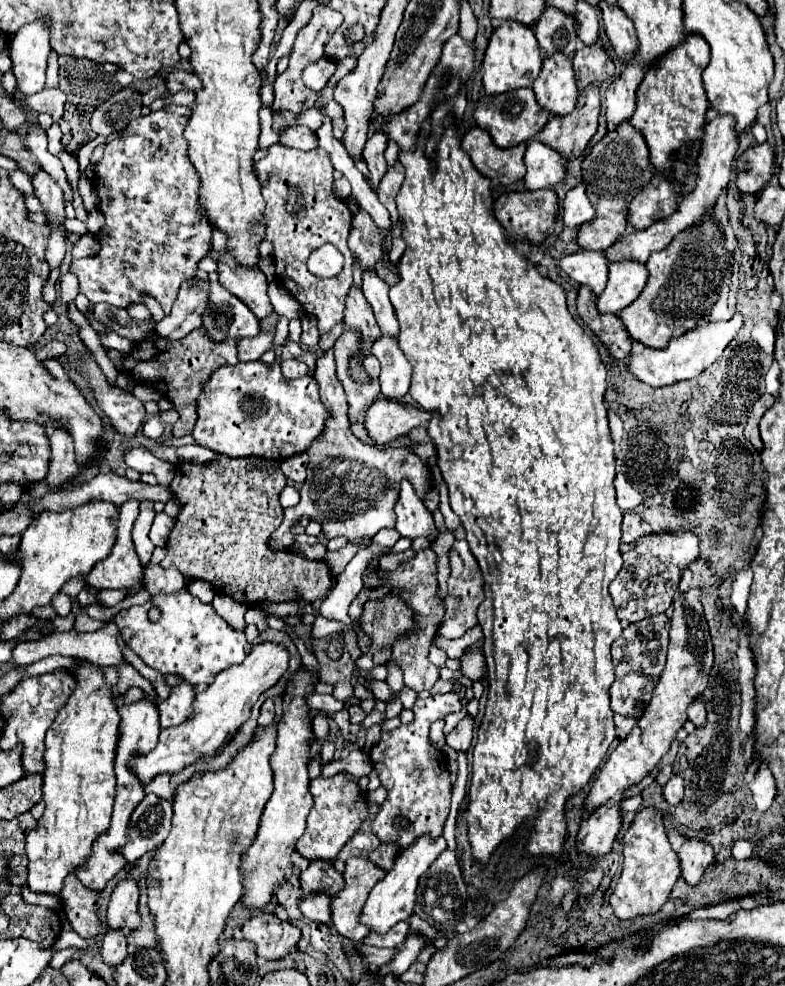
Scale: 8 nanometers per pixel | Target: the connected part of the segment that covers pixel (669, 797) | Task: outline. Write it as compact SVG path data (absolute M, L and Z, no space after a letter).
M674 775L666 785L664 785L664 799L670 803L670 805L678 805L684 797L684 781Z

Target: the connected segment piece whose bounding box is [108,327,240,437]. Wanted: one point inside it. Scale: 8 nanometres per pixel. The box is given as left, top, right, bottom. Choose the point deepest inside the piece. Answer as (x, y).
(177, 369)

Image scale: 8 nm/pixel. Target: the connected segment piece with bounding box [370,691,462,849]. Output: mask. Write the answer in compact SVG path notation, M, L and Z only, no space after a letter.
M450 691L444 695L430 695L428 699L418 699L412 707L414 721L400 725L394 731L382 733L380 741L370 751L370 761L378 773L382 785L388 789L388 797L382 803L376 819L372 821L372 831L382 843L396 843L406 849L416 837L430 833L432 837L442 835L444 821L450 811L450 773L446 771L444 757L430 743L430 725L442 719L446 713L460 711L462 699L458 693Z

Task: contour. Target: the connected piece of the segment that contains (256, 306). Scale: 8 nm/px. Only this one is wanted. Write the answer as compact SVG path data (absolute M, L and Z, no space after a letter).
M210 251L210 255L218 263L220 283L224 289L242 299L258 319L264 319L272 313L272 303L268 299L268 281L264 273L256 269L244 269L244 265L236 265L236 259L228 253Z

